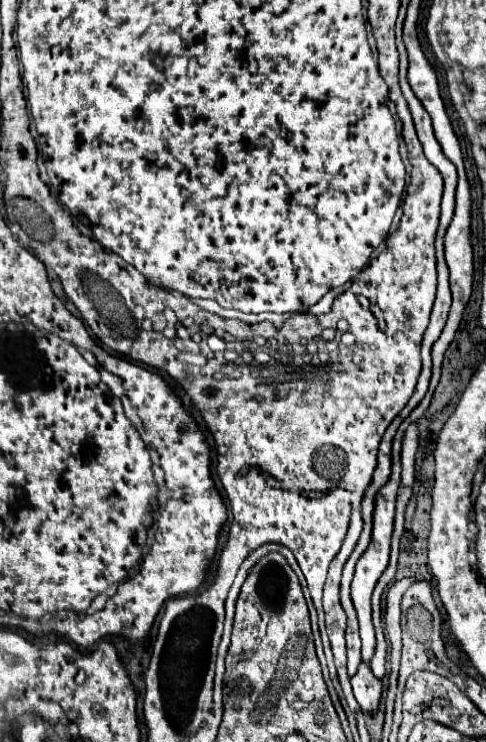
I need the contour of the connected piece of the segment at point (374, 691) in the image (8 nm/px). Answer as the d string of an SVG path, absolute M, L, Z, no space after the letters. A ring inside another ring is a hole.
M362 663L358 669L358 675L352 677L352 689L354 689L354 697L364 713L378 711L380 697L382 697L382 683L372 675L372 671L366 663Z

